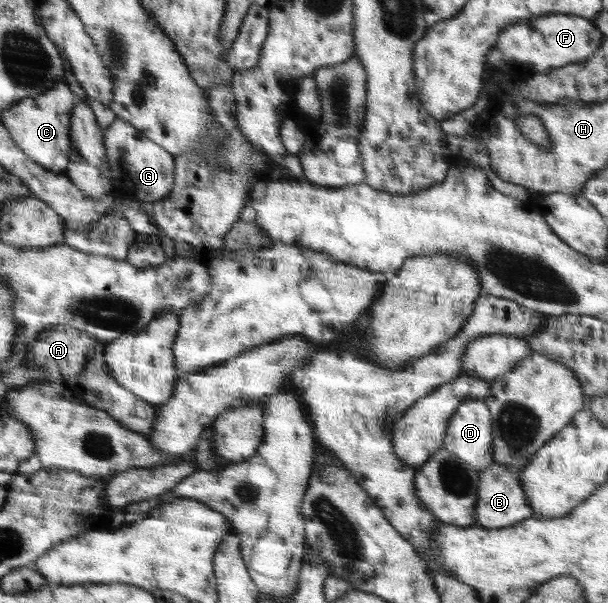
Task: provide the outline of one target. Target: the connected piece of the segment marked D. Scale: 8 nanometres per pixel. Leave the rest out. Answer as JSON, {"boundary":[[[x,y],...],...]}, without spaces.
{"boundary":[[[482,399],[462,402],[453,411],[450,418],[445,438],[443,439],[443,449],[457,455],[467,466],[477,470],[486,469],[486,467],[495,464],[491,425],[491,413]]]}

